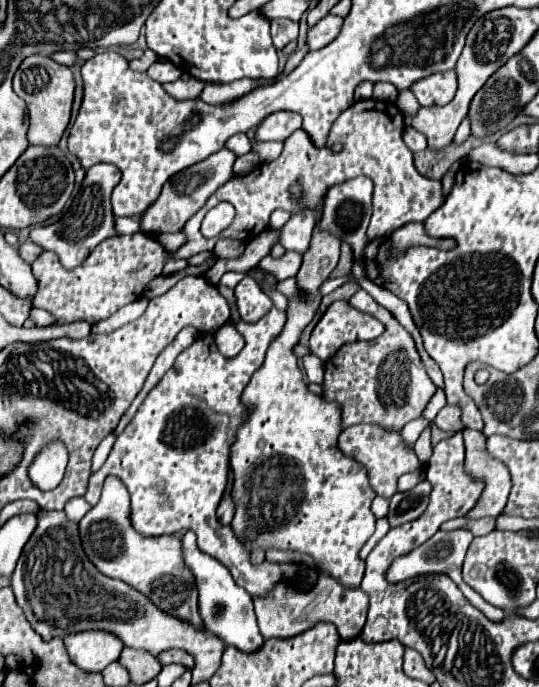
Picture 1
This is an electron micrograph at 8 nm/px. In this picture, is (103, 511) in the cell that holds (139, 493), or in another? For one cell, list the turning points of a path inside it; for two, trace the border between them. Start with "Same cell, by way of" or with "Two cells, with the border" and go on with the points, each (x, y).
Two cells, with the border (93, 507), (100, 501), (105, 479), (109, 475), (114, 475), (128, 489), (131, 508), (130, 520), (136, 532), (147, 537), (180, 535)

